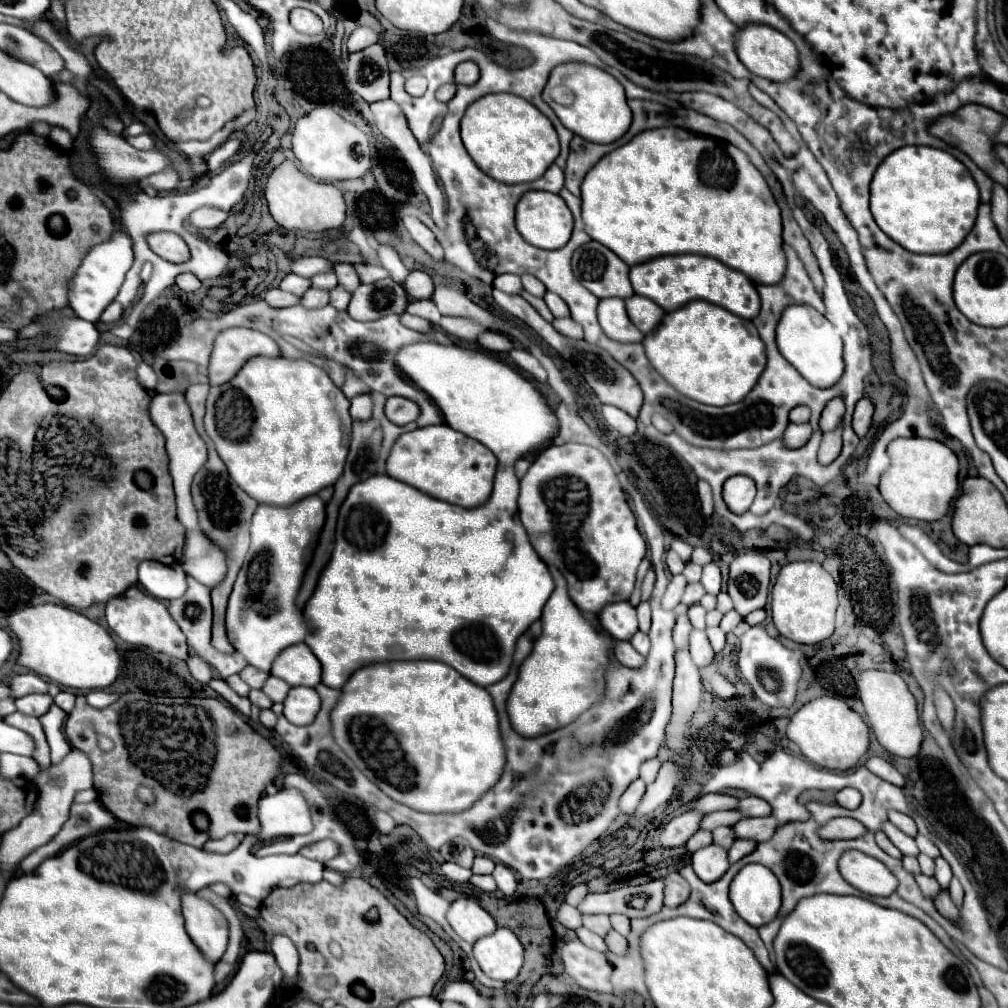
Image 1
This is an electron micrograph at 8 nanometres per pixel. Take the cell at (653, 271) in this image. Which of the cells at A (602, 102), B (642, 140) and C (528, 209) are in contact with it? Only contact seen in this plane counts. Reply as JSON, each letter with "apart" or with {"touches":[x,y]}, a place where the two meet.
{"A":"apart","B":{"touches":[704,255]},"C":"apart"}

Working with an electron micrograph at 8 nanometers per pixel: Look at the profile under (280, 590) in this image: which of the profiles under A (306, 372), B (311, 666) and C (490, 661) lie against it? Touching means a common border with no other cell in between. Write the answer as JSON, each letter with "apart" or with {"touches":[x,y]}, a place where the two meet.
{"A":{"touches":[288,504]},"B":{"touches":[281,651]},"C":{"touches":[306,625]}}

